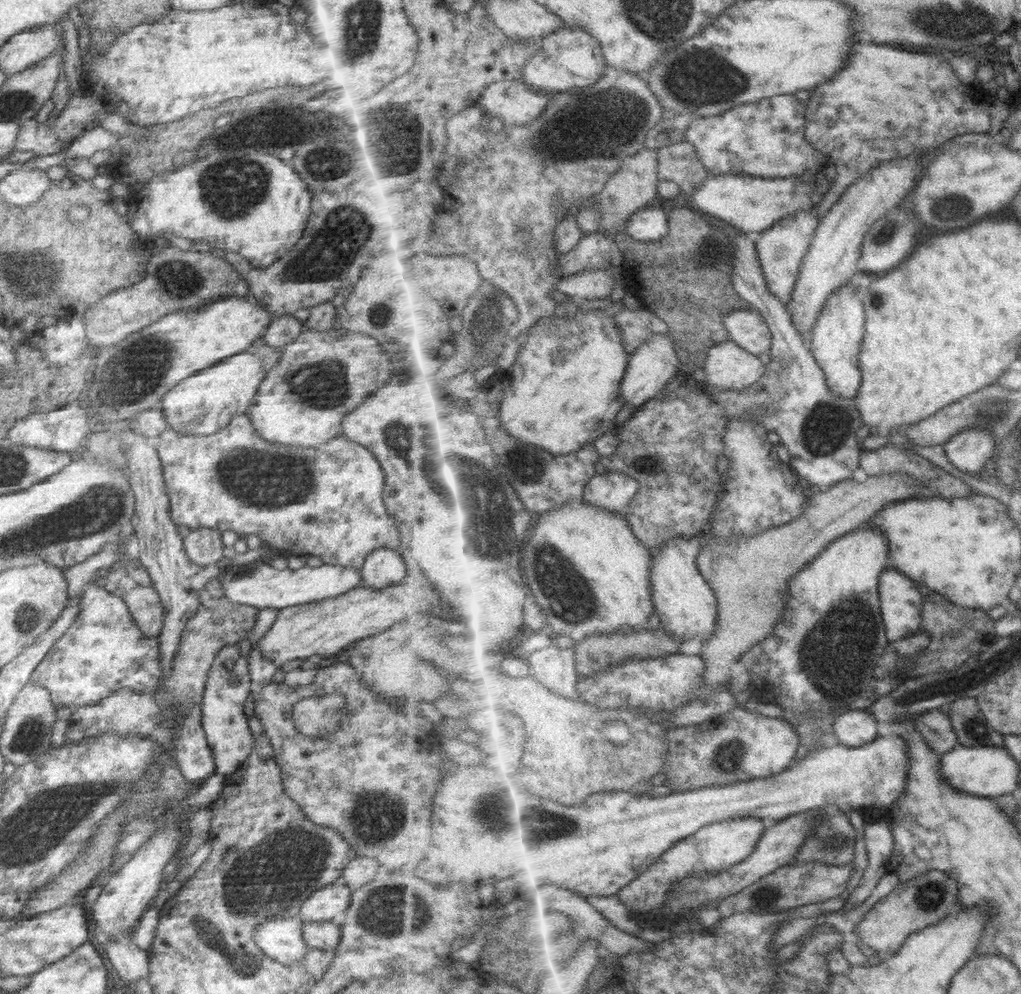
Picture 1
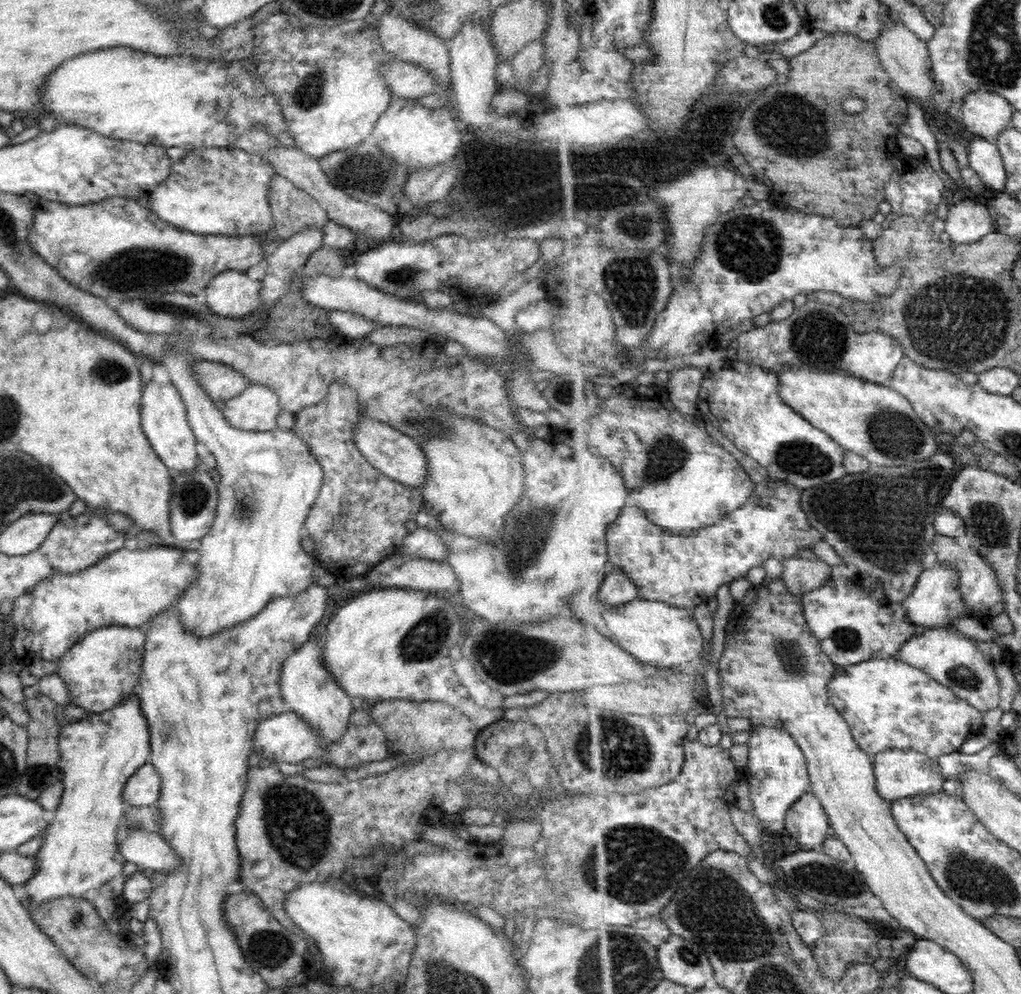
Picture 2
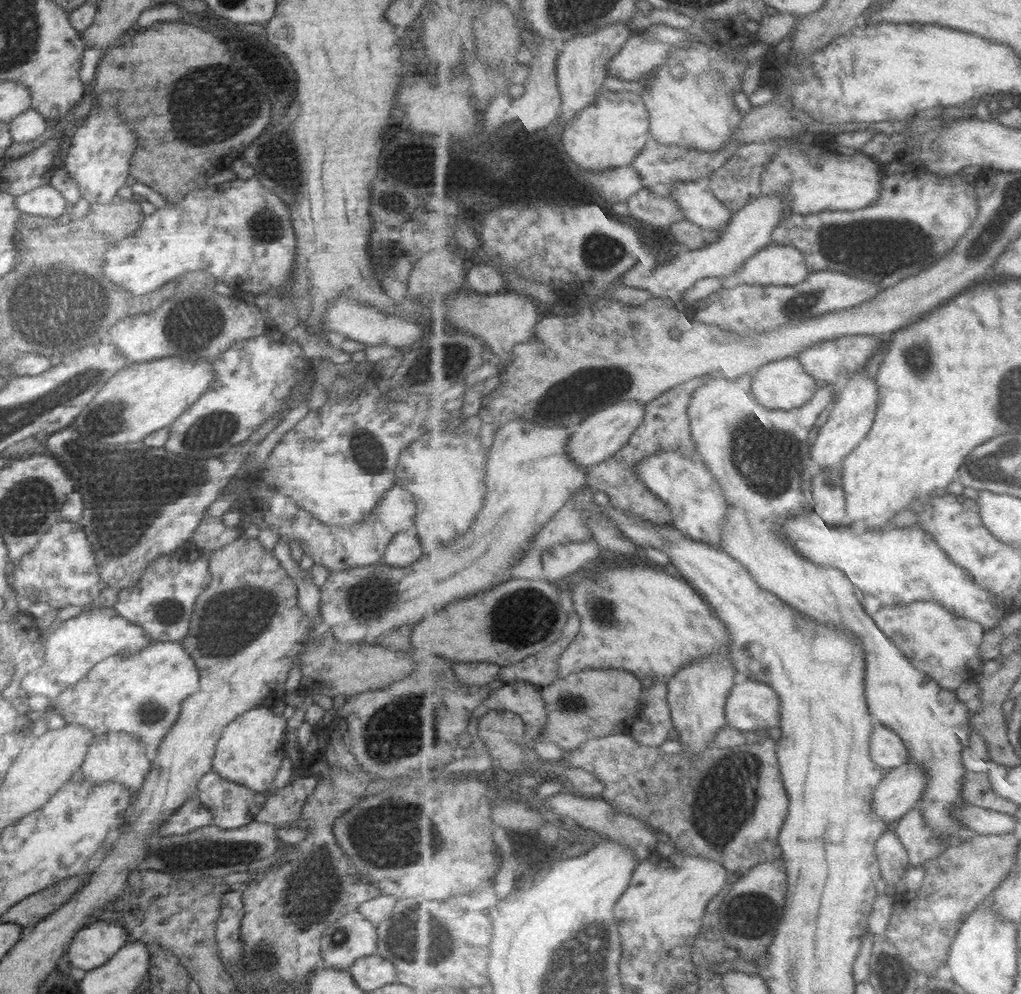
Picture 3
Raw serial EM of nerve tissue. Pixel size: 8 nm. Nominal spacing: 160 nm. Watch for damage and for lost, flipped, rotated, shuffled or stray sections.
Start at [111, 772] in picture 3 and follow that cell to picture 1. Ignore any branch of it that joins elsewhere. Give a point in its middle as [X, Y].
[125, 713]

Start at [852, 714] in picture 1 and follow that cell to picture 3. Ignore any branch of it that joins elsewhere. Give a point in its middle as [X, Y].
[888, 751]

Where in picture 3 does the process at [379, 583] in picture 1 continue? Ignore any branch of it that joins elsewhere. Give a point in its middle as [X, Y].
[403, 549]

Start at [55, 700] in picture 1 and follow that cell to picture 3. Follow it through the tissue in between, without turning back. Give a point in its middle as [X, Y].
[140, 695]

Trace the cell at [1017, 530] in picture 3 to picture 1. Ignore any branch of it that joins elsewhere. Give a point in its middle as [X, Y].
[969, 451]

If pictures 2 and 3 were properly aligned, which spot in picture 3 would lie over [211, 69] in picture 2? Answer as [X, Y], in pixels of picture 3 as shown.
[806, 45]

